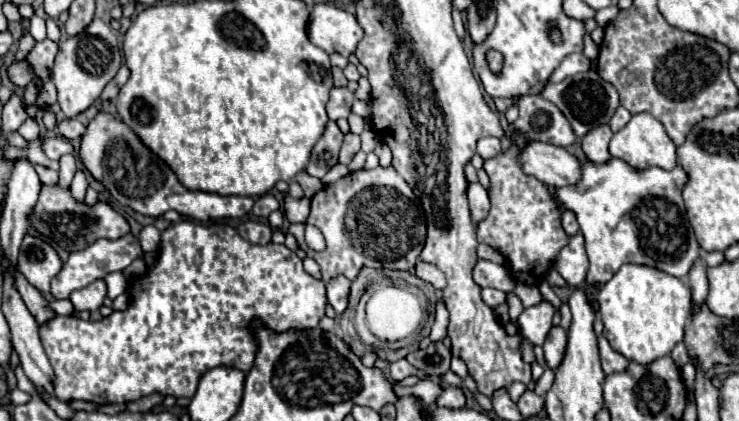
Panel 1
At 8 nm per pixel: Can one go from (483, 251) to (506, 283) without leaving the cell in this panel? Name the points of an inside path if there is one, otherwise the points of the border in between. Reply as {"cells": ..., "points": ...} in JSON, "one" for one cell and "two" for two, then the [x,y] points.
{"cells":"two","points":[[479,259],[485,259],[485,261],[492,261],[493,263],[497,263],[498,265],[506,266]]}

